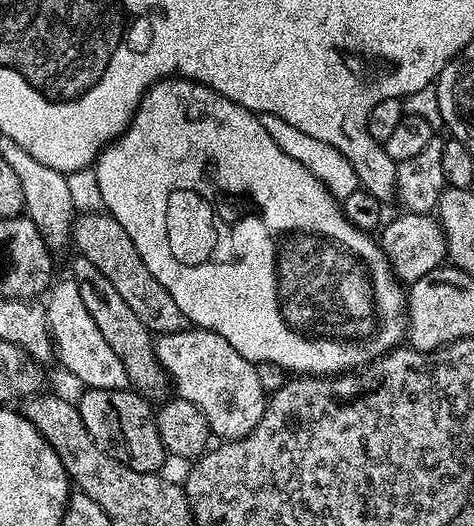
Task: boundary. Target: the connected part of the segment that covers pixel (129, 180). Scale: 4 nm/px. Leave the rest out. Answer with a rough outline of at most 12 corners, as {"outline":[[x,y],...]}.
{"outline":[[192,79],[93,168],[188,324],[303,377],[404,342],[376,236]]}

